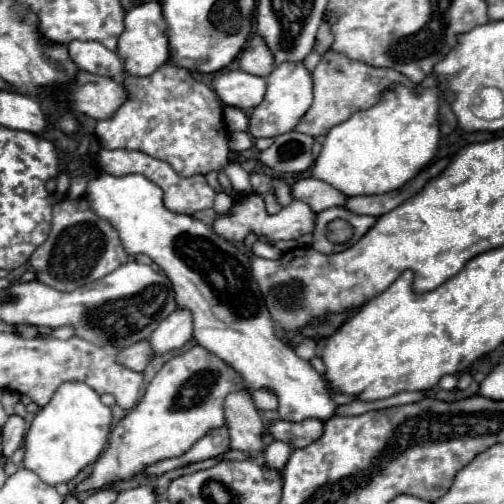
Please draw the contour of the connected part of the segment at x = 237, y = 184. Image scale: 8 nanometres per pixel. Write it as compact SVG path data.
M231 162L225 170L227 170L227 176L229 176L231 182L233 182L233 188L235 188L239 194L251 194L251 192L253 192L253 188L251 188L251 184L249 184L249 174L247 174L237 162Z

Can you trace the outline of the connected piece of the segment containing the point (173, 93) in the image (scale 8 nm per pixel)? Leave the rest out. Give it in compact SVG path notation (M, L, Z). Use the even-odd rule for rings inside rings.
M165 62L151 76L123 74L121 82L131 102L121 104L111 118L97 120L95 134L101 148L145 152L167 162L181 176L207 174L229 164L229 132L223 122L223 104L189 70Z

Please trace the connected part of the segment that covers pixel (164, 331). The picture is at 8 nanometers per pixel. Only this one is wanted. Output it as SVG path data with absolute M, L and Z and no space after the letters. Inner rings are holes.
M177 308L157 326L157 330L149 336L149 342L153 342L153 354L165 354L169 350L185 346L191 336L193 316L187 308Z

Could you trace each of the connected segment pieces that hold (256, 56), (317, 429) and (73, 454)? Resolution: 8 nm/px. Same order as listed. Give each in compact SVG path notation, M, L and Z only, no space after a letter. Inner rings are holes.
M255 34L247 42L247 46L245 46L245 50L243 50L241 58L239 58L239 68L249 72L249 74L265 78L265 76L271 74L273 66L275 66L275 58L273 58L269 46L265 44L263 36Z
M277 420L269 426L269 432L275 440L289 442L293 450L305 448L311 442L315 442L323 434L323 422L321 420L305 420L305 422L285 422Z
M63 382L51 400L35 414L25 436L23 466L39 474L51 486L73 480L87 464L95 462L107 446L111 432L111 408L99 400L99 394L83 382Z

